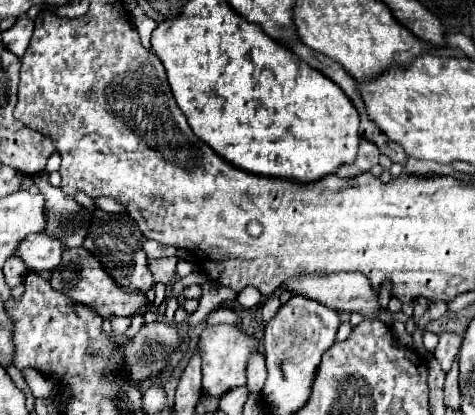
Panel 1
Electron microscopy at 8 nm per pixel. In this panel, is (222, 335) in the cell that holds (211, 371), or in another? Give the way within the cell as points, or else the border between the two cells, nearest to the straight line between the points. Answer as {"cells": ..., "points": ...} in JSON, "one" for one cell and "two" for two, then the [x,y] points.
{"cells":"one","points":[[214,354]]}

